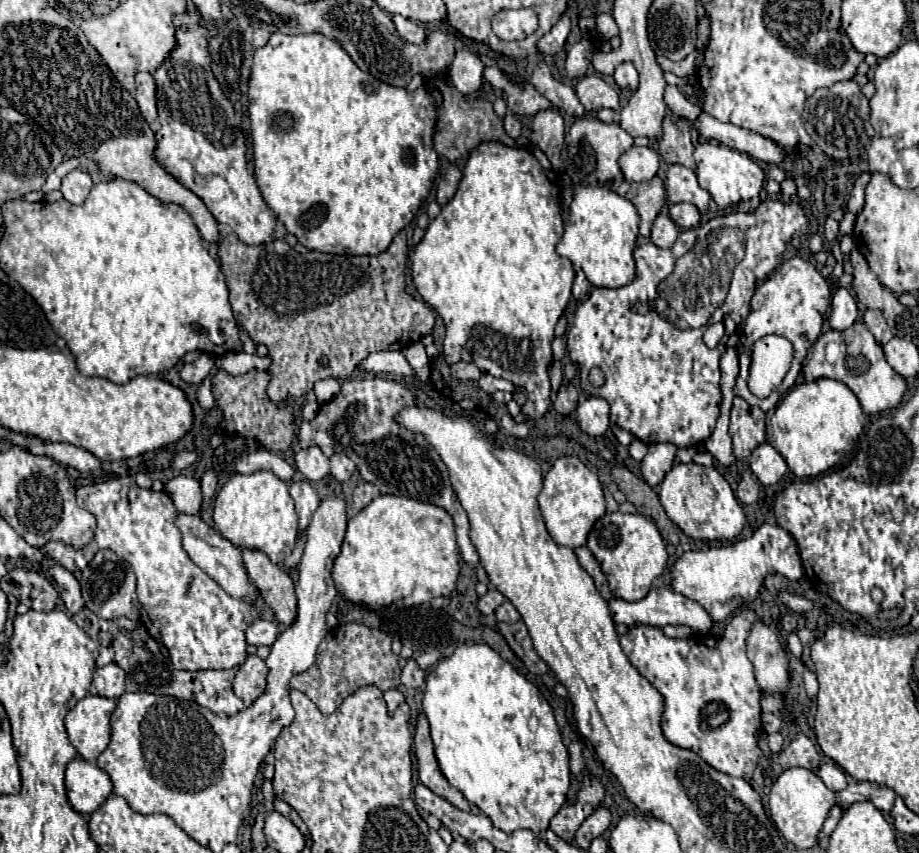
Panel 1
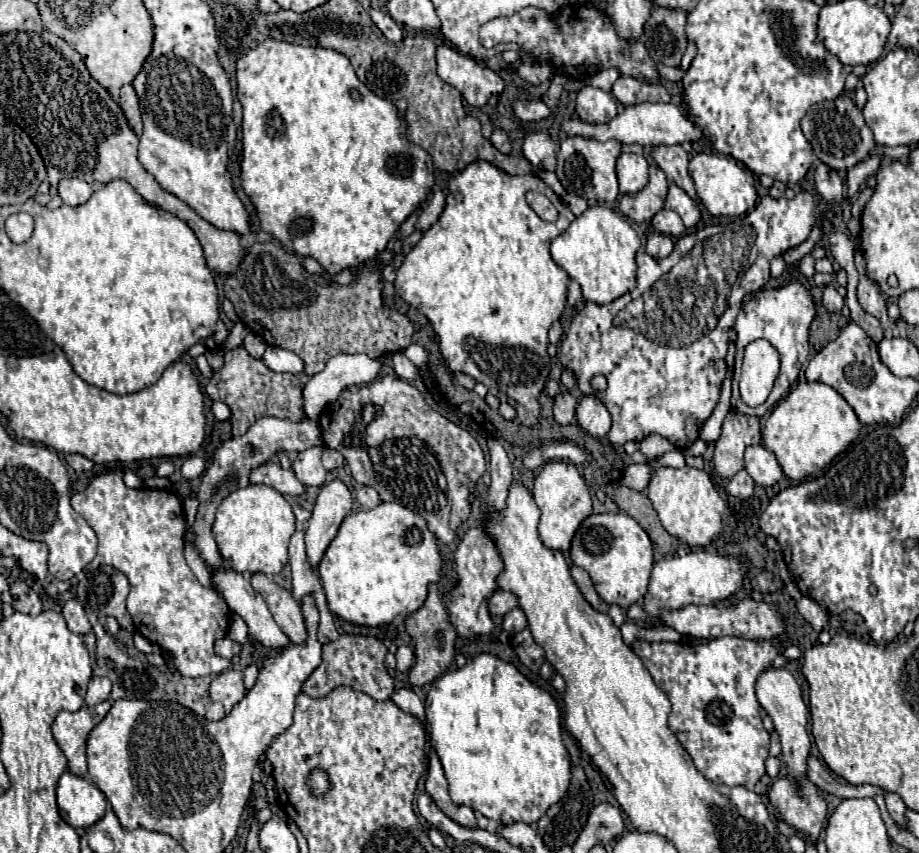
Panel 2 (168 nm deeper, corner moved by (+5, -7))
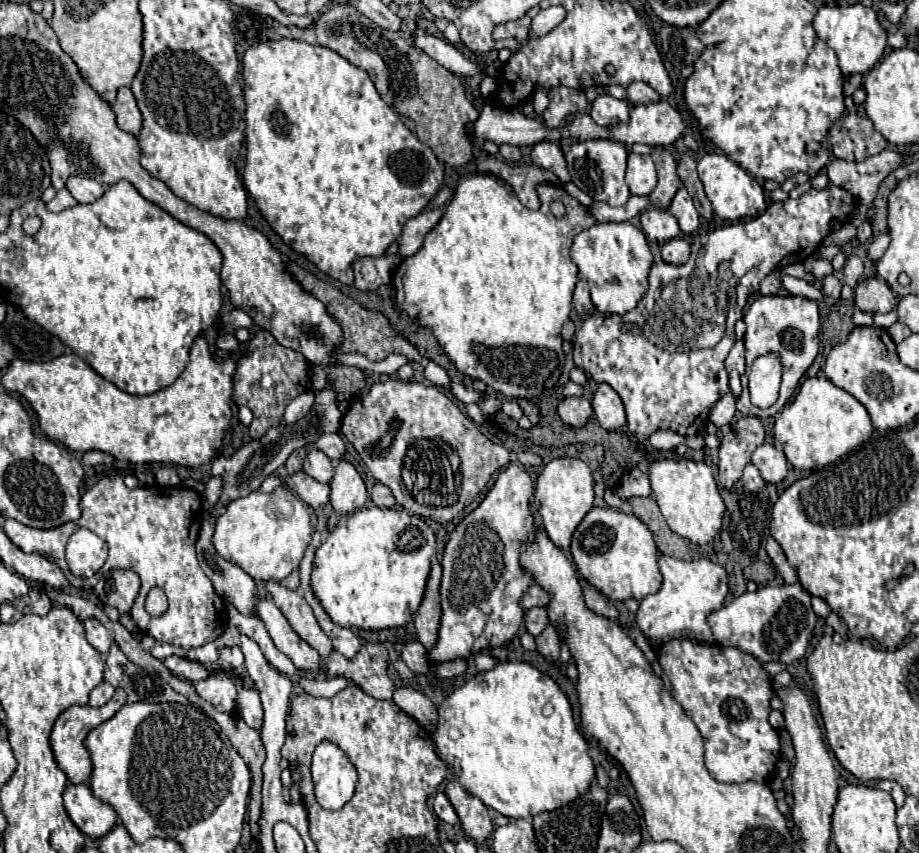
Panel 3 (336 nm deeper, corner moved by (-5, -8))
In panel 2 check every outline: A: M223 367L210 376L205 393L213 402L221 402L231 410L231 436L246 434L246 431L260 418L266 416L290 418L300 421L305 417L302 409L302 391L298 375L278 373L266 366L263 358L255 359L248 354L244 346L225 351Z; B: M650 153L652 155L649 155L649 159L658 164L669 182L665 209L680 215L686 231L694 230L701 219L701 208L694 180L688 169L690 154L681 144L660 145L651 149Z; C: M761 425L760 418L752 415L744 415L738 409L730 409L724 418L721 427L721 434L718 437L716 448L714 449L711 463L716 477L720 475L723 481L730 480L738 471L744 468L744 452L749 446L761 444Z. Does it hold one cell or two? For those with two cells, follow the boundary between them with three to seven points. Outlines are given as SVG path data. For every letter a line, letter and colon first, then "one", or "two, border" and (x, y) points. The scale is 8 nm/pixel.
A: one
B: two, border (669, 184), (673, 182), (698, 202)
C: one

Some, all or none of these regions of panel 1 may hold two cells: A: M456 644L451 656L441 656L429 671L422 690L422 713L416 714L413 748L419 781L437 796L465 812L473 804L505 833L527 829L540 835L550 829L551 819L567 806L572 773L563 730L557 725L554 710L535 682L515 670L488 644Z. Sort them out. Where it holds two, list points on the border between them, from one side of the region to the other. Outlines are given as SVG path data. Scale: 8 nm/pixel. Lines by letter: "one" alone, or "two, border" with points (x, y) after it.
A: two, border (423, 712), (428, 721), (429, 739), (432, 742), (434, 756), (441, 774), (470, 803)

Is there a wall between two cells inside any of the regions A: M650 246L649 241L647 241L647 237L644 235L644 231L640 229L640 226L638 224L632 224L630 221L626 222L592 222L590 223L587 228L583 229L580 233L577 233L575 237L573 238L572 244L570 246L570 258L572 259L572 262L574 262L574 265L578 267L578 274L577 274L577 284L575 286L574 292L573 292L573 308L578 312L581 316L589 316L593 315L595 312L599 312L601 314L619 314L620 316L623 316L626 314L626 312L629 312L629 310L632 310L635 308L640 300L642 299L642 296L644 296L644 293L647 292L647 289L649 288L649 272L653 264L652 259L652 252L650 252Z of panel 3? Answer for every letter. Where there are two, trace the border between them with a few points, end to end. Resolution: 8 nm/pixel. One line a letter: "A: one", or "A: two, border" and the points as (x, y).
A: two, border (578, 278), (582, 278), (587, 283), (590, 298), (596, 311)

